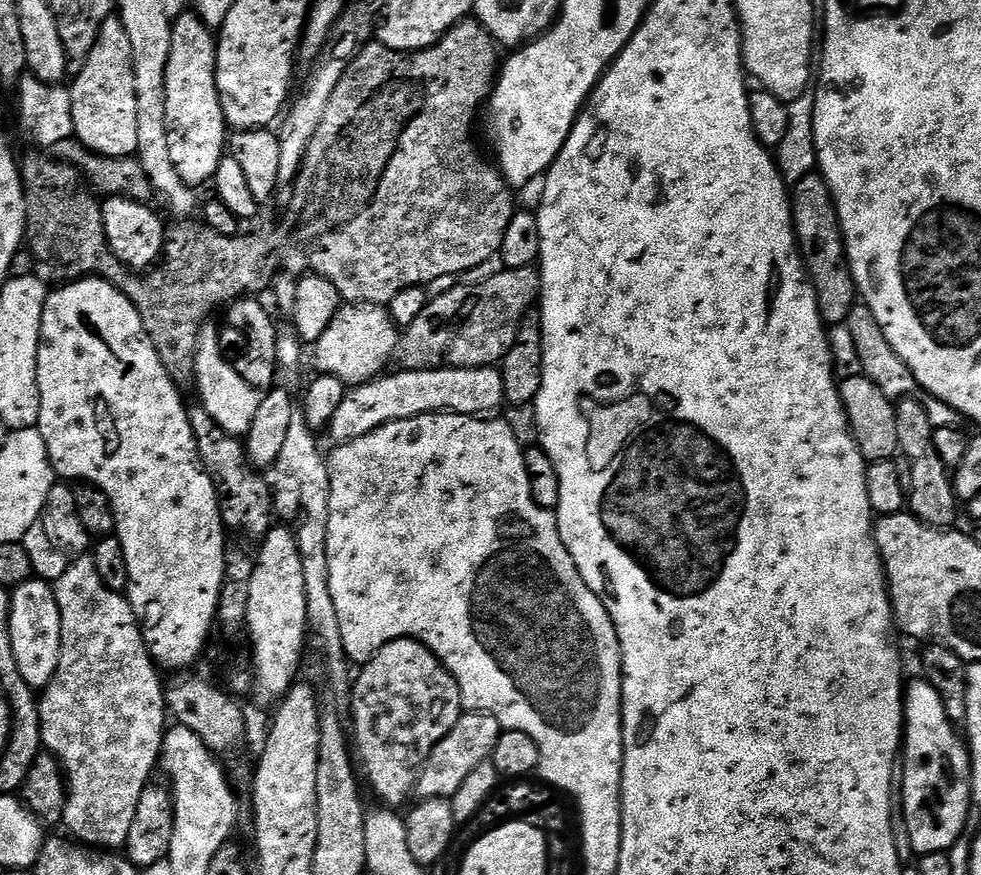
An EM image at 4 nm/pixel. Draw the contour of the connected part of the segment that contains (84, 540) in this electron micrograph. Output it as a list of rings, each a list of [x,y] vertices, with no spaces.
[[[60,482],[53,484],[42,514],[36,519],[34,526],[30,526],[22,541],[24,549],[28,551],[33,573],[39,579],[49,582],[60,580],[70,565],[87,553],[84,551],[90,543],[88,531],[82,526],[76,509],[76,493],[71,487],[68,489],[63,486],[68,487]]]

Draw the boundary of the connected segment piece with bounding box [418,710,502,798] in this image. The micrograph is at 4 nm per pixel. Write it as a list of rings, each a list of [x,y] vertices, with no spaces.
[[[472,710],[461,715],[459,722],[432,747],[432,752],[429,753],[427,760],[425,760],[424,767],[418,776],[418,792],[419,790],[421,792],[419,795],[424,798],[447,797],[450,790],[462,786],[466,774],[470,774],[470,770],[474,770],[474,766],[485,763],[491,757],[492,747],[495,746],[501,731],[501,724],[493,716],[488,715],[487,712]]]

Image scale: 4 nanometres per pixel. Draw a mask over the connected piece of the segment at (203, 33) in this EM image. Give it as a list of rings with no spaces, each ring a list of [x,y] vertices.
[[[191,11],[184,12],[180,17],[172,20],[172,45],[168,55],[168,65],[165,68],[165,116],[167,127],[180,140],[171,141],[171,152],[174,166],[184,184],[196,186],[213,179],[220,165],[220,161],[226,155],[226,136],[224,140],[224,107],[220,104],[220,95],[216,89],[216,42],[217,37],[213,29],[207,28],[199,16]]]

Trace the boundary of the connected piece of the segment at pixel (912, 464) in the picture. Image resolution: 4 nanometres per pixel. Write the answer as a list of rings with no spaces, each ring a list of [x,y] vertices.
[[[912,396],[904,397],[898,400],[894,406],[899,451],[908,460],[908,474],[906,470],[906,506],[910,513],[921,523],[927,524],[929,527],[946,528],[951,525],[949,523],[956,516],[956,504],[958,505],[958,500],[948,468],[944,465],[942,458],[934,449],[934,443],[932,441],[934,427],[929,422],[923,403],[919,399],[916,401],[913,398]]]

